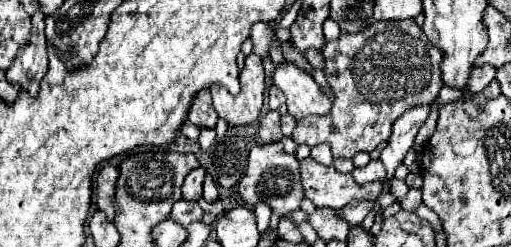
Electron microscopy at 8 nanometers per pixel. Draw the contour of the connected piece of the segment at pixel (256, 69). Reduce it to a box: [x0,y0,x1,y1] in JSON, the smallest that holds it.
[209,53,265,125]

